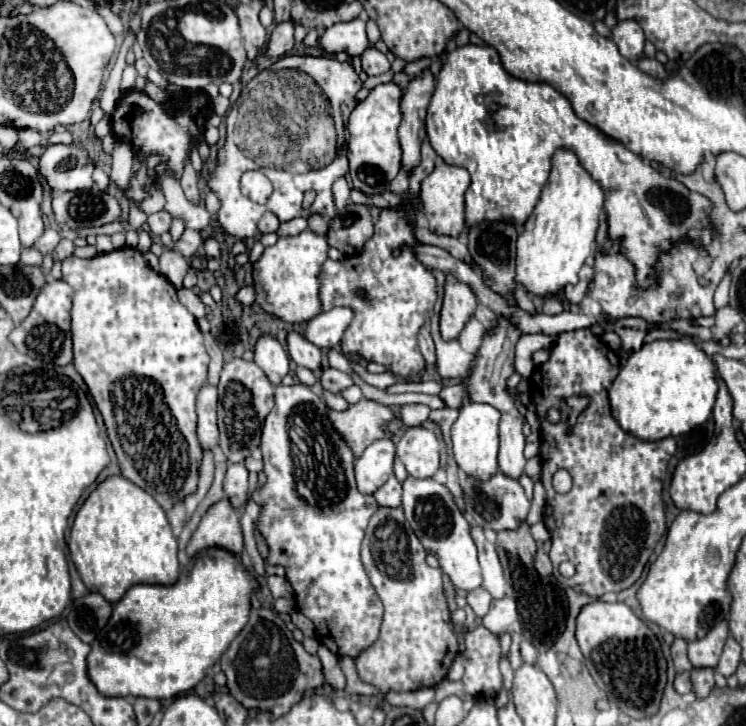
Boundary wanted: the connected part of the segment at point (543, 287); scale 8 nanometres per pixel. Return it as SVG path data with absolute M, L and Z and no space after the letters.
M560 148L552 156L552 172L548 182L542 188L540 200L524 224L522 234L518 236L518 258L516 258L516 282L520 282L532 294L554 294L566 284L576 284L578 270L590 254L594 254L594 238L598 230L600 214L604 212L606 188L596 182L590 172L580 164L578 156L572 150Z

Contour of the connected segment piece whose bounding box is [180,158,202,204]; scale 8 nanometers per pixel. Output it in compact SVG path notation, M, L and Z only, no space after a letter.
M186 158L186 162L184 162L184 174L180 178L180 184L182 184L184 194L186 194L188 200L192 200L194 204L202 202L202 194L198 190L198 174L196 174L194 166L190 164L190 158Z

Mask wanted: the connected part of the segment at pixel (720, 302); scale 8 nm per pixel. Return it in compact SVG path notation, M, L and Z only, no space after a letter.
M726 274L724 280L722 280L722 282L718 284L718 288L716 288L716 294L714 294L714 304L716 304L716 308L722 308L722 306L728 304L728 286L730 286L730 276Z

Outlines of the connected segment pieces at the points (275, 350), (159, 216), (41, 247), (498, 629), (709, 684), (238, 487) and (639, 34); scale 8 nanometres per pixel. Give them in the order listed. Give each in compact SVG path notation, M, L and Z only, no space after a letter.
M262 334L254 346L254 362L264 370L272 384L280 384L280 380L288 374L290 362L286 344L282 344L274 336Z
M166 210L150 214L150 232L162 234L166 230L170 230L170 214Z
M48 228L48 230L44 230L42 236L34 242L34 248L36 248L38 252L42 252L42 254L50 254L50 252L56 248L58 242L60 242L60 232L54 230L54 228Z
M504 596L500 600L494 600L488 614L482 618L482 624L494 632L494 634L504 634L508 632L508 628L520 618L518 608L516 608L516 600L510 596Z
M694 668L692 670L692 684L694 684L694 694L704 698L710 694L714 688L714 668Z
M230 464L224 478L224 494L234 508L240 508L248 500L248 470L244 464Z
M622 20L612 30L612 40L620 48L620 54L632 62L642 56L644 48L644 32L636 20Z

